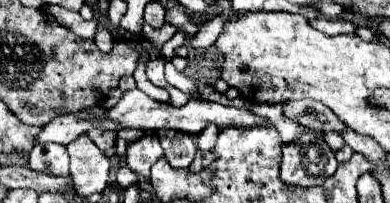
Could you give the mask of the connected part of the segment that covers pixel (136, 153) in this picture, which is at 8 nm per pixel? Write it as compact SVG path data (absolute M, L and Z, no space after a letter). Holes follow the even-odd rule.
M144 135L128 145L126 165L140 177L140 181L150 183L150 167L162 157L162 147L156 135ZM142 138L140 143L138 142Z

